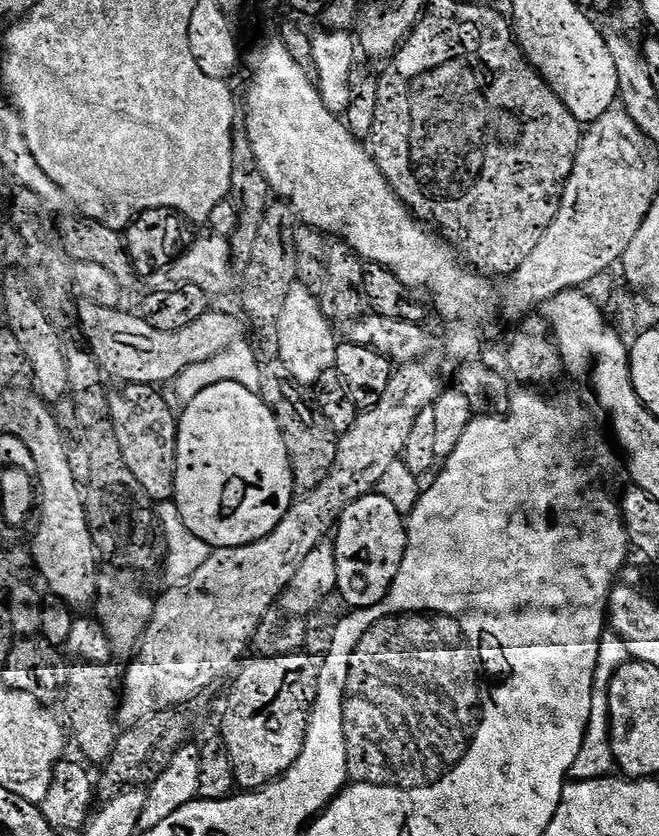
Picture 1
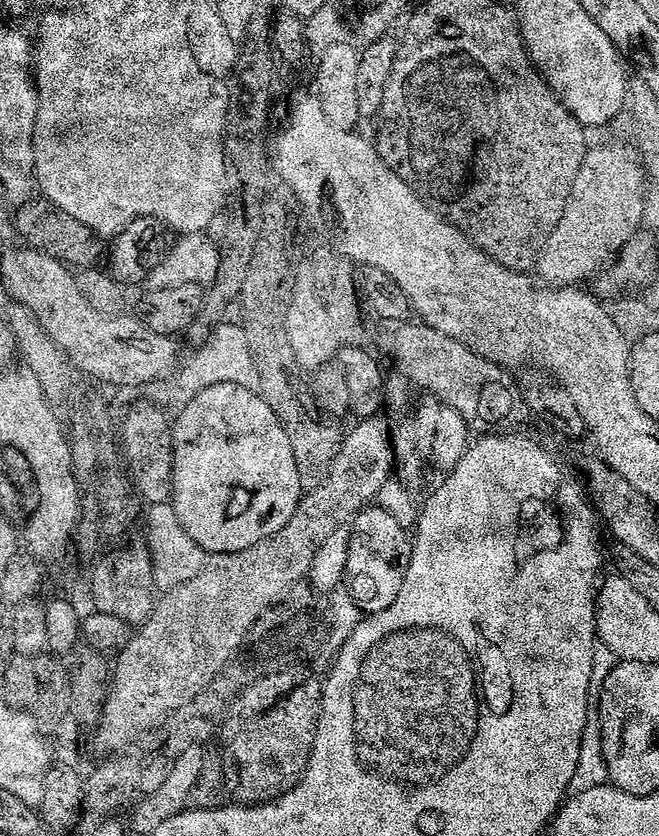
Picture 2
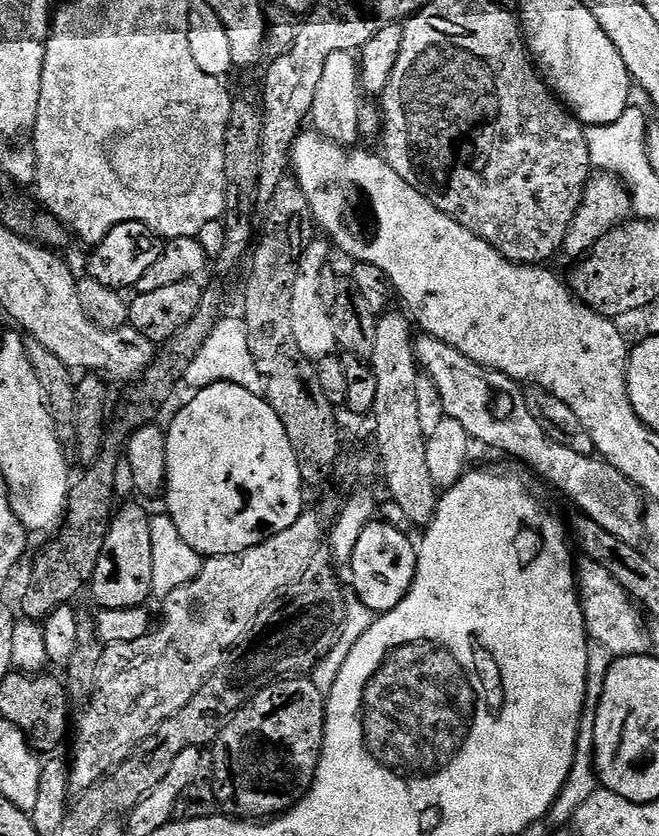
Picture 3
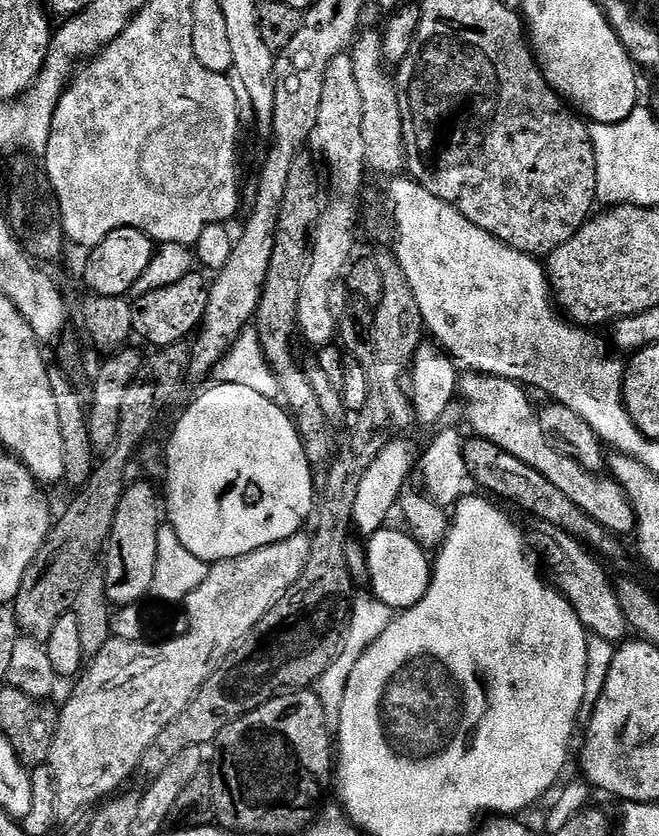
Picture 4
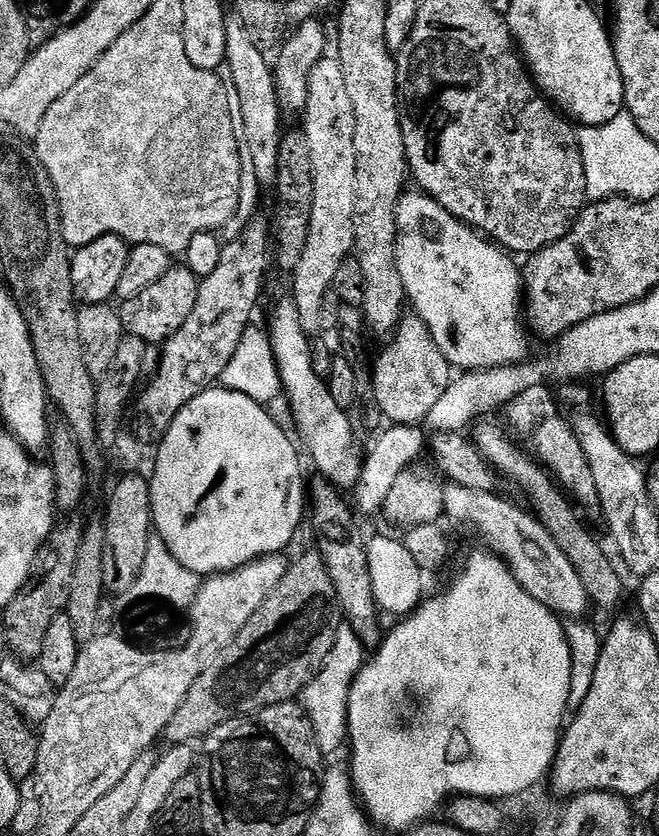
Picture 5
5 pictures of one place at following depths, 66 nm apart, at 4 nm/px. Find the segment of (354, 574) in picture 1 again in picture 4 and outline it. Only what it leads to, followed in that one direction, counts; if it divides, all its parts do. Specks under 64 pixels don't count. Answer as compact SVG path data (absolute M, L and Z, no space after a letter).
M386 526L367 539L366 564L368 572L372 575L373 591L381 602L401 612L414 607L425 596L431 580L432 564L427 551L411 536L411 533L392 530Z

